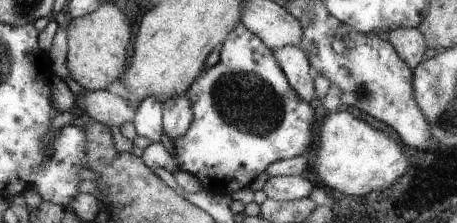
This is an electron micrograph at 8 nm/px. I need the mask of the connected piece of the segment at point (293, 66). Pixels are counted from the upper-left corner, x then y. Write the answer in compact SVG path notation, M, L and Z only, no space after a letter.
M284 45L272 51L282 67L289 83L304 101L315 101L317 97L316 71L310 65L306 53L294 45Z

